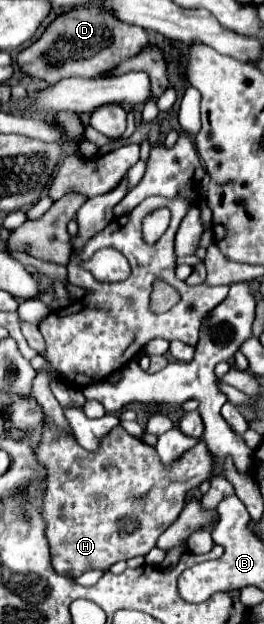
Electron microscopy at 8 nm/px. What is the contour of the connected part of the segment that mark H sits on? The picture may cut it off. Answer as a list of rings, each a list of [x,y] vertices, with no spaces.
[[[48,415],[42,417],[42,441],[36,449],[36,459],[46,469],[42,515],[46,523],[44,535],[50,545],[50,561],[56,573],[74,579],[90,569],[108,571],[118,561],[144,557],[156,545],[156,539],[178,519],[186,505],[186,495],[202,481],[212,479],[212,457],[204,441],[184,451],[172,465],[164,465],[152,445],[128,435],[120,425],[102,437],[98,451],[86,451],[72,433],[60,429]]]

